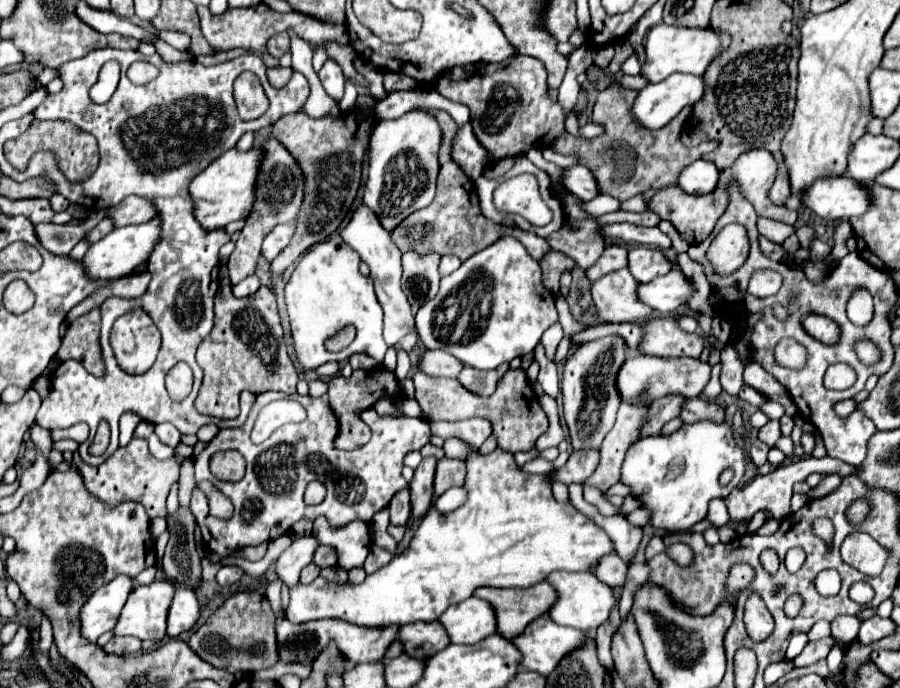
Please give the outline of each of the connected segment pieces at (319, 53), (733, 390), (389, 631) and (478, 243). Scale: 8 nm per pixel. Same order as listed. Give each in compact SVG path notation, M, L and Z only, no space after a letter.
M323 41L315 48L315 52L312 58L312 64L316 72L318 72L322 68L322 66L324 65L324 63L327 60L327 55L325 53L326 52L325 51L326 43L327 41Z
M726 345L720 353L720 363L722 363L722 371L720 371L720 385L726 393L736 395L740 391L740 387L744 385L742 381L742 361L740 361L740 353L732 347Z
M280 615L276 619L276 635L278 635L278 657L280 663L312 663L314 659L318 659L318 655L330 645L330 641L336 643L340 655L352 663L376 663L384 657L386 647L394 641L398 627L382 627L382 629L368 629L368 627L360 627L348 621L340 621L340 619L320 619L320 621L308 621L308 623L300 623L294 625L290 623L284 615Z
M426 109L426 111L430 115L434 115L434 119L438 119L438 125L442 129L442 147L440 147L440 153L438 153L440 173L438 173L436 197L434 197L434 201L426 209L420 209L420 211L412 213L408 219L404 219L394 229L392 239L400 247L400 251L402 253L404 251L416 251L416 253L456 255L460 261L466 261L474 253L478 253L478 251L486 249L488 245L492 245L502 235L512 235L512 237L516 237L528 249L528 253L534 259L542 259L544 253L550 249L550 245L542 237L538 237L538 235L534 235L530 231L510 229L510 227L502 227L498 223L490 223L490 219L486 219L482 215L474 183L450 159L450 145L452 145L452 139L456 135L456 123L452 121L452 117L446 111L440 111L440 109Z

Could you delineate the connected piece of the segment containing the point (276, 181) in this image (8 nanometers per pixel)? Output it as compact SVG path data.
M268 137L262 143L262 151L266 151L266 155L264 155L262 167L258 171L258 179L254 183L254 207L252 207L250 215L246 217L246 223L236 241L236 249L228 261L228 271L230 271L232 283L240 283L242 279L246 279L248 275L254 273L262 239L276 225L294 221L298 215L302 197L304 197L304 175L302 175L302 169L292 159L292 155L274 137Z

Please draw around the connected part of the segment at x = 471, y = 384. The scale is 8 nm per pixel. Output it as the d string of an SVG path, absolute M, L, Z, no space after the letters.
M466 365L466 367L462 369L462 375L458 375L458 381L460 381L470 393L488 397L488 395L494 393L496 383L498 383L498 379L504 375L506 369L508 369L508 365L500 365L498 369L492 369L492 371L480 371L480 369L474 369L474 367L468 367L468 365Z

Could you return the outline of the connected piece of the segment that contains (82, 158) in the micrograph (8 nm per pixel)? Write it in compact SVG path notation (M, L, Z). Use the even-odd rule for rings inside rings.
M42 121L42 123L34 123L26 133L22 133L13 142L6 142L4 145L4 153L7 160L18 169L24 171L30 157L36 151L52 151L56 155L56 163L58 169L64 173L64 177L70 183L80 183L86 181L94 169L98 167L98 145L96 139L92 135L88 135L86 131L78 129L76 125L68 123L68 121Z

